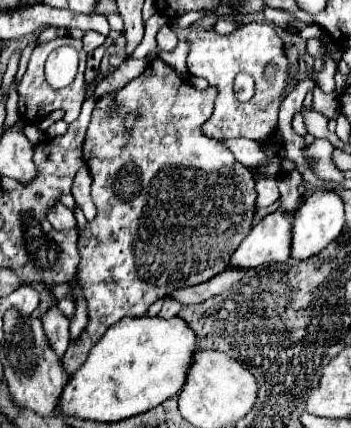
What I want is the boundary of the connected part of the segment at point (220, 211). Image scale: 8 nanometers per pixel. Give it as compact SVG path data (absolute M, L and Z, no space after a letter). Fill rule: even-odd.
M155 59L145 73L129 81L115 97L105 95L95 105L83 145L83 159L93 175L91 197L97 205L97 215L79 231L81 263L77 271L89 305L89 327L85 327L85 335L81 335L77 343L69 343L61 357L69 375L81 367L87 351L113 323L123 317L143 317L151 303L163 299L171 291L213 279L227 267L233 251L249 235L257 199L251 171L243 167L221 141L199 137L199 127L213 113L215 97L217 91L213 87L197 91L167 63ZM113 101L119 109L107 115ZM131 111L137 111L141 117L135 127L127 131L123 119Z

